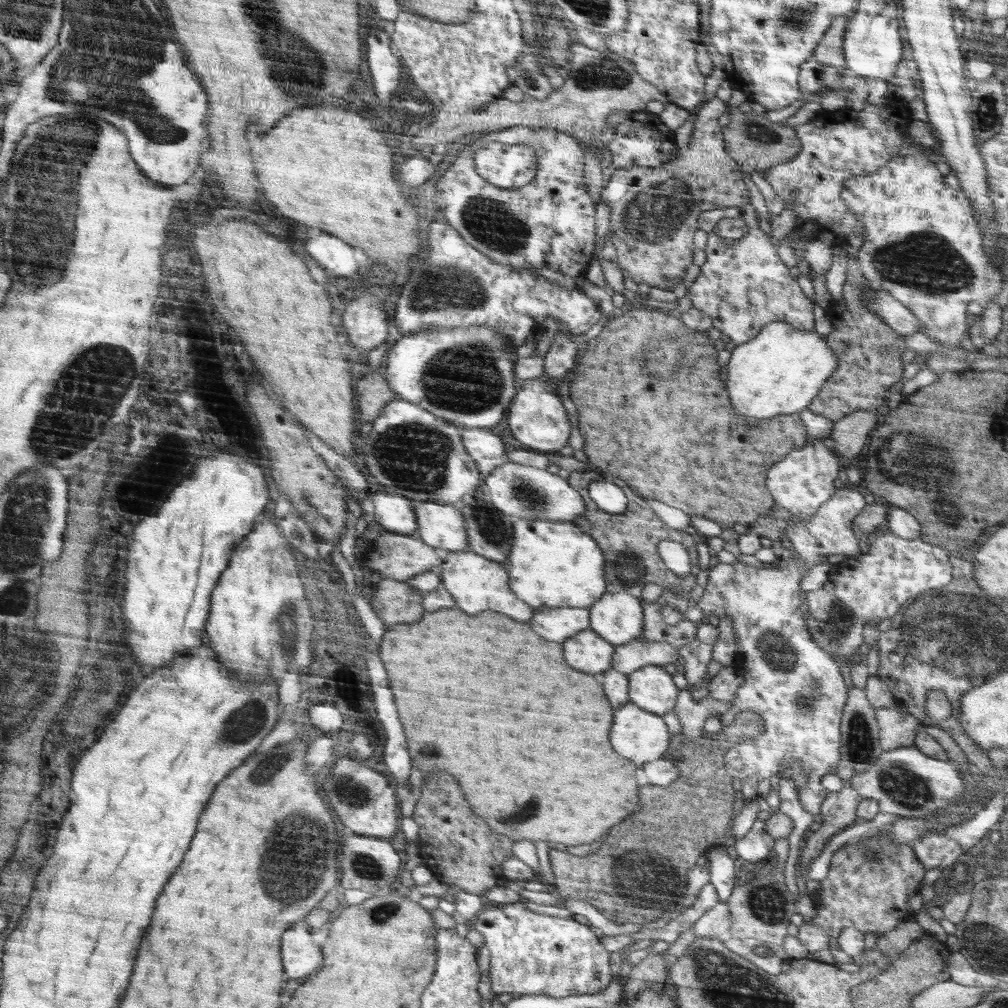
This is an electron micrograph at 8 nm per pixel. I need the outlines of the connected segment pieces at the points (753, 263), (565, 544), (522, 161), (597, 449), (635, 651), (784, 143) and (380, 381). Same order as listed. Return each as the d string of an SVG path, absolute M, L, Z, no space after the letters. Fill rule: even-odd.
M750 203L741 208L716 208L716 210L704 212L704 216L700 216L700 230L708 235L707 244L704 248L706 262L702 266L699 266L702 272L692 282L692 286L687 289L686 295L692 300L693 307L710 315L714 328L717 328L722 334L728 336L736 346L743 345L749 340L756 338L756 335L763 330L764 326L776 321L790 323L794 328L814 329L814 314L812 314L814 306L812 306L812 302L800 290L798 282L790 276L788 266L776 256L776 248L770 244L770 239L766 238L764 232L756 226L756 212L754 212L754 207ZM738 217L741 217L746 222L748 234L734 241L731 245L727 245L725 239L721 239L714 233L714 226L722 218Z
M515 520L514 540L503 564L510 571L516 597L536 611L562 607L592 607L606 593L603 552L590 535L570 522Z
M490 142L475 153L476 172L500 189L517 189L538 174L537 153L528 144Z
M653 307L640 308L639 311L635 310L625 310L622 315L619 317L614 317L613 319L605 322L603 330L598 334L597 338L592 338L587 342L587 348L583 350L582 357L578 361L578 366L574 370L574 380L572 380L572 384L570 384L570 397L572 402L574 402L574 406L578 409L578 422L580 422L579 430L580 434L582 434L584 440L586 440L586 444L584 444L584 453L588 454L588 460L590 460L590 464L594 464L594 466L598 466L598 468L602 468L602 470L606 470L606 472L610 472L612 476L616 478L622 478L625 480L627 484L630 484L632 488L636 488L644 498L654 498L654 500L660 500L660 502L664 502L668 506L672 506L674 508L678 508L680 510L684 510L684 512L688 515L696 515L703 516L712 521L716 521L723 529L730 529L733 527L735 523L740 523L745 526L752 526L753 522L756 520L760 520L761 516L772 516L772 512L774 509L778 508L778 504L776 499L772 497L771 490L768 489L767 481L768 481L768 472L772 467L775 467L777 463L780 463L780 460L784 460L791 452L794 452L796 449L800 449L803 447L806 442L806 426L802 424L802 420L800 420L799 413L790 413L787 415L776 415L775 418L768 419L767 422L758 423L758 425L752 427L751 424L748 424L747 420L744 420L744 416L740 415L738 411L736 411L734 405L731 403L731 398L728 398L728 390L726 390L726 384L720 380L720 363L718 363L718 352L714 350L714 342L710 341L708 334L704 332L696 332L692 330L687 330L687 324L684 324L683 316L672 316L672 312L666 312L666 315L663 312L658 311ZM686 422L690 424L688 428L690 430L694 430L696 432L696 436L692 436L690 434L690 430L686 430Z
M639 638L630 643L616 645L611 669L628 675L646 665L664 665L680 660L677 648L664 641L644 643Z
M738 108L734 109L730 123L723 127L722 131L728 155L741 166L762 174L768 171L768 167L772 165L790 161L802 150L802 141L794 127L769 122L762 115L759 116L754 112L740 113Z
M368 370L366 376L360 372L356 383L356 395L359 396L359 419L362 423L378 419L383 408L398 398L387 383L383 370Z

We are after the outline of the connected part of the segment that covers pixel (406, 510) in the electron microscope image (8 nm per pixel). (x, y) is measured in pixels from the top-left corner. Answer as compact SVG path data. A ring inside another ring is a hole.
M378 492L372 496L371 514L386 532L410 535L419 528L414 501L400 494Z

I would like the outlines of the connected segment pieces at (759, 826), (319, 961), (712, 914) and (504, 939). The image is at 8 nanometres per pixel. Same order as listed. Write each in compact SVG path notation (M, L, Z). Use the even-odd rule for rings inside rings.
M756 819L750 831L736 843L732 843L731 849L733 855L743 862L760 862L766 859L774 848L774 841L764 829L764 821Z
M300 920L300 924L296 924L296 928L288 928L288 936L284 936L284 964L288 964L288 980L308 976L324 966L323 952L314 944L310 930L308 924Z
M722 901L706 911L694 924L692 931L696 937L723 938L729 935L730 927L730 907Z
M525 901L514 904L491 904L476 916L469 925L484 937L484 946L490 951L490 970L492 991L497 994L547 995L554 998L565 998L585 994L596 994L603 991L613 979L609 949L604 949L602 942L584 926L569 916L555 917L542 912L534 912L525 905Z

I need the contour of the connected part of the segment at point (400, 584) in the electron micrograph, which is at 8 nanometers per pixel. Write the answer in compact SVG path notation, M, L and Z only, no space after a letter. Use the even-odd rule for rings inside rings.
M384 578L370 604L388 629L398 623L418 622L425 613L422 600L423 593L408 581Z

